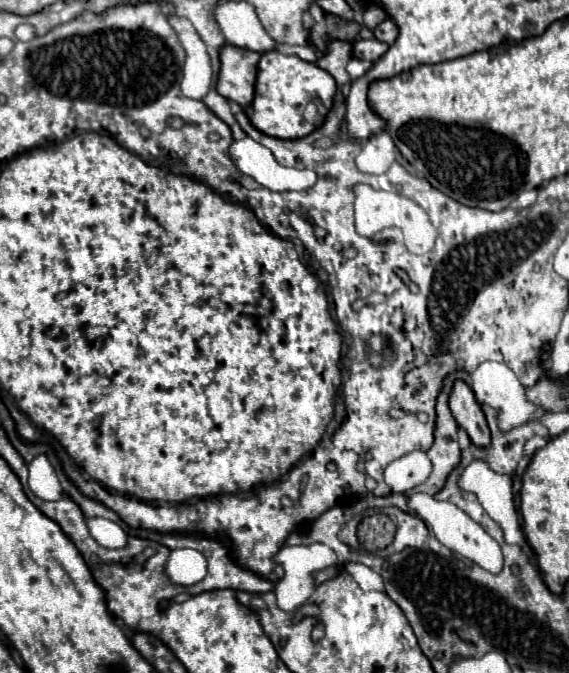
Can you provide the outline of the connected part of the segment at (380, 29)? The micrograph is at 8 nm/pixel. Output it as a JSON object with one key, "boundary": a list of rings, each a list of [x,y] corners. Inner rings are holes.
{"boundary":[[[384,19],[384,21],[374,29],[374,37],[376,37],[378,41],[382,41],[382,43],[392,45],[392,43],[396,41],[396,37],[398,37],[398,27],[396,27],[396,23],[394,23],[392,19]]]}

